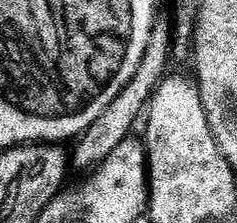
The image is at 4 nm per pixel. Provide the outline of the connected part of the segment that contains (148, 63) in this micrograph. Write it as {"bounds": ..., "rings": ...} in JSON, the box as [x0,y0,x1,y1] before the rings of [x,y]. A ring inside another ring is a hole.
{"bounds":[69,22,171,170],"rings":[[[157,22],[151,27],[149,42],[145,46],[145,54],[141,54],[141,62],[137,62],[137,70],[133,70],[133,78],[125,82],[125,86],[117,94],[93,122],[83,132],[80,132],[74,141],[75,149],[70,149],[69,164],[72,169],[84,168],[90,170],[96,164],[101,163],[105,154],[117,146],[117,142],[128,139],[132,135],[131,127],[135,124],[135,119],[144,115],[147,102],[151,98],[151,93],[155,91],[156,84],[163,79],[168,71],[167,60],[169,61],[171,49],[171,29],[166,23]]]}

